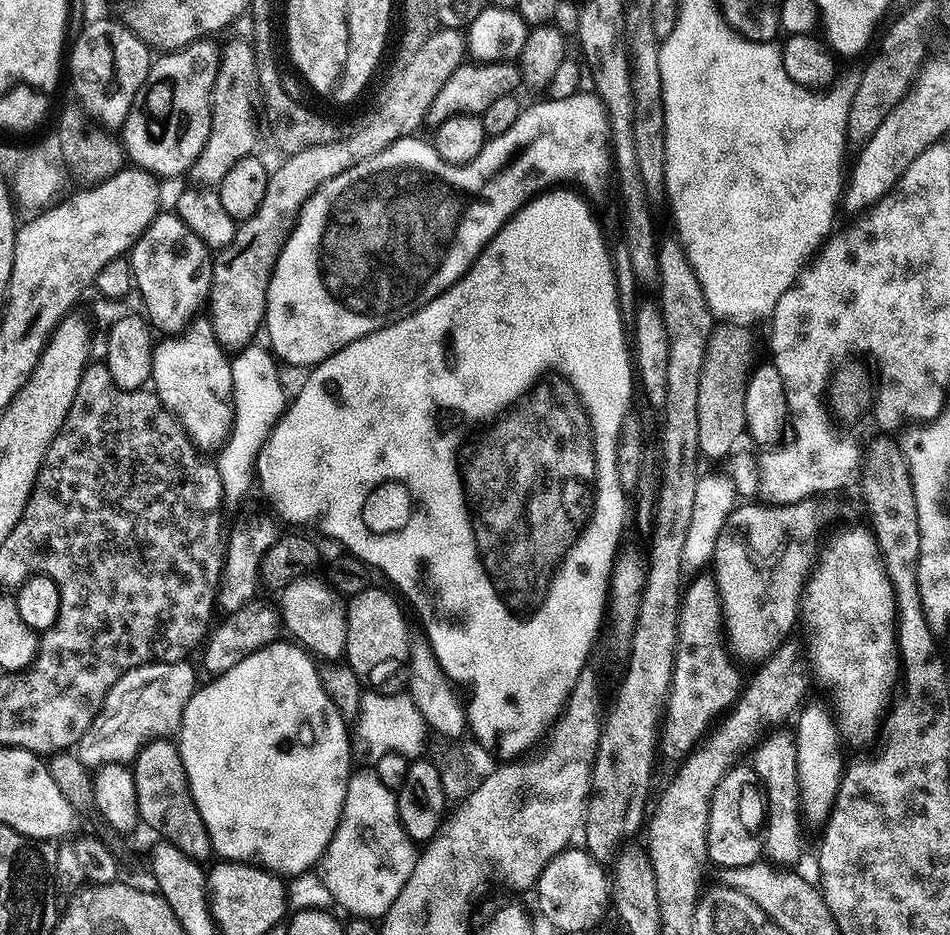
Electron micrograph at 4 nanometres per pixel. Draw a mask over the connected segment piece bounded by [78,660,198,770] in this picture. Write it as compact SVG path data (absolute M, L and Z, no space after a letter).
M175 660L169 664L157 662L143 664L122 674L80 739L78 755L85 768L95 770L107 764L131 765L148 741L175 737L180 730L186 702L198 687L196 672L190 665L188 660Z

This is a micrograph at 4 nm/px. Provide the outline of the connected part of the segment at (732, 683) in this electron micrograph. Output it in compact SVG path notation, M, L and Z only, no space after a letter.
M708 574L693 576L696 577L692 580L692 589L689 592L687 589L680 606L672 689L668 691L666 701L668 748L680 757L696 748L713 725L736 703L742 691L740 672L732 661L733 653L724 649L726 625L716 581Z

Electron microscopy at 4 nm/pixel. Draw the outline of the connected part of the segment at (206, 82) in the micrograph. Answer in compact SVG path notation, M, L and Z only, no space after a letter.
M212 38L196 40L185 48L153 59L146 82L134 98L122 129L123 150L135 167L157 178L180 176L202 154L202 146L206 146L210 134L212 91L222 51L221 45L214 41Z

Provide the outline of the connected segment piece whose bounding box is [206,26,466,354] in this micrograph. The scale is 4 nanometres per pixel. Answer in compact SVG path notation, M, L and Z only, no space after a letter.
M437 27L436 33L430 38L426 38L424 45L415 49L411 55L412 57L405 62L404 69L393 78L392 85L389 86L388 93L385 94L384 101L381 102L380 109L376 112L376 117L369 124L362 125L353 136L348 136L345 140L344 137L337 138L333 144L310 146L306 150L293 152L284 158L278 170L274 170L268 177L266 194L262 194L262 206L258 206L258 210L254 210L251 218L243 221L237 227L234 242L230 242L230 246L219 249L215 253L212 262L212 285L208 291L206 310L207 313L210 312L208 314L217 342L229 353L235 354L248 343L257 339L256 331L258 333L261 331L266 314L266 294L276 259L286 238L291 234L304 203L327 180L342 174L342 170L350 170L350 166L354 166L366 158L374 158L374 154L386 150L386 146L390 146L394 141L400 140L403 136L417 135L421 131L419 128L425 127L428 111L434 103L434 98L438 98L438 92L444 87L450 74L454 74L454 70L458 70L460 64L465 63L465 33L459 28Z

